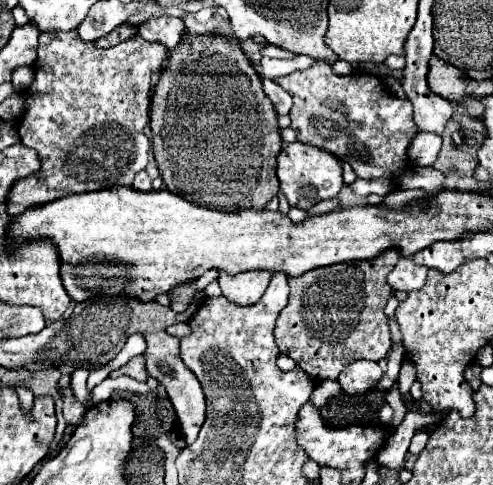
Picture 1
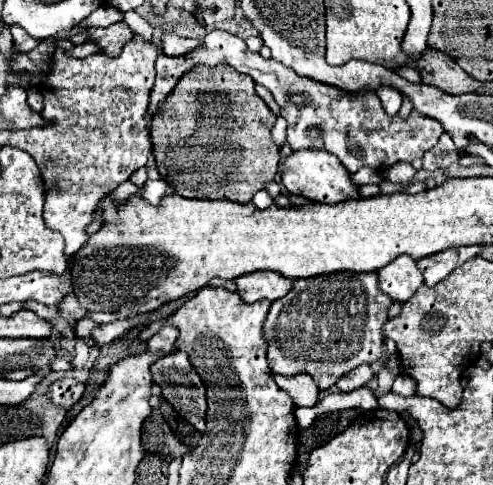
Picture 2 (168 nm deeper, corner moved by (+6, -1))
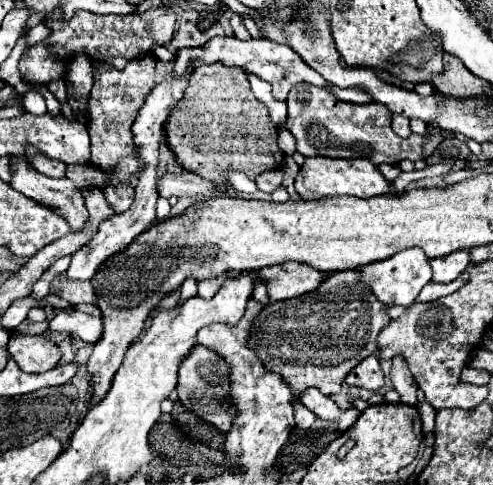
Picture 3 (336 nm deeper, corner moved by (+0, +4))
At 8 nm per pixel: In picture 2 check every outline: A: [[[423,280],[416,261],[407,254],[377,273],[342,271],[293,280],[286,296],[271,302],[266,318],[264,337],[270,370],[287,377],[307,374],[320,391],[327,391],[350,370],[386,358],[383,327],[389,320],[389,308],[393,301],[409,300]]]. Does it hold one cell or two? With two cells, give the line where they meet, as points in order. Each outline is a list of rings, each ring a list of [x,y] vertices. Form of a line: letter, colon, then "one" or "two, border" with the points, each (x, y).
A: two, border (377, 273), (379, 288), (393, 300)

